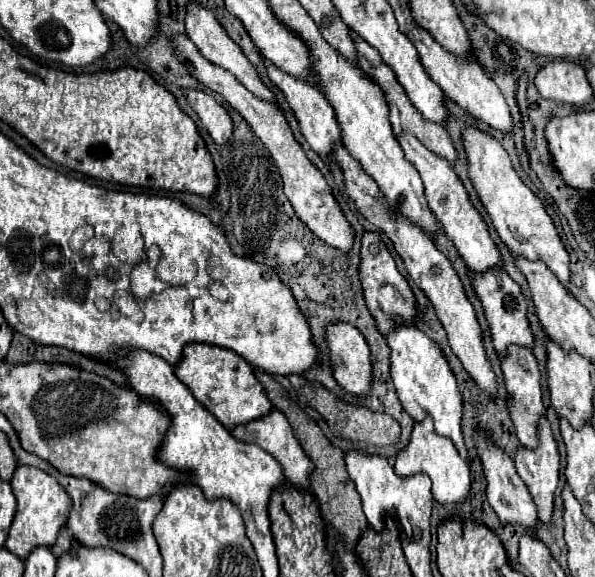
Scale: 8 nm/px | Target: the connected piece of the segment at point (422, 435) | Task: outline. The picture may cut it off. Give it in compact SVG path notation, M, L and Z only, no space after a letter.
M430 419L414 423L408 445L396 455L394 469L396 469L396 473L400 477L408 477L408 475L414 475L418 471L426 473L430 477L430 481L432 481L432 495L442 505L460 503L460 501L464 501L468 497L468 491L470 491L470 467L468 467L468 461L458 453L458 449L454 447L454 443L450 439L440 437L434 431Z

